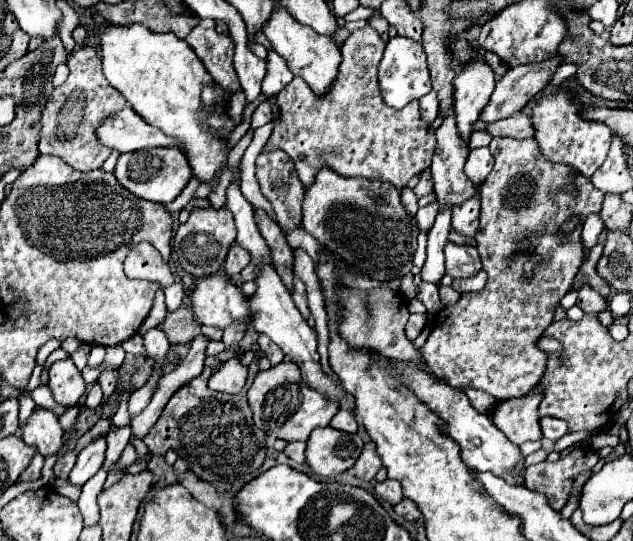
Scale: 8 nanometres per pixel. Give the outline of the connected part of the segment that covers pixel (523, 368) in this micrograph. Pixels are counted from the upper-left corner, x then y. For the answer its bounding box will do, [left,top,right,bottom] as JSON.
[421,137,605,401]

